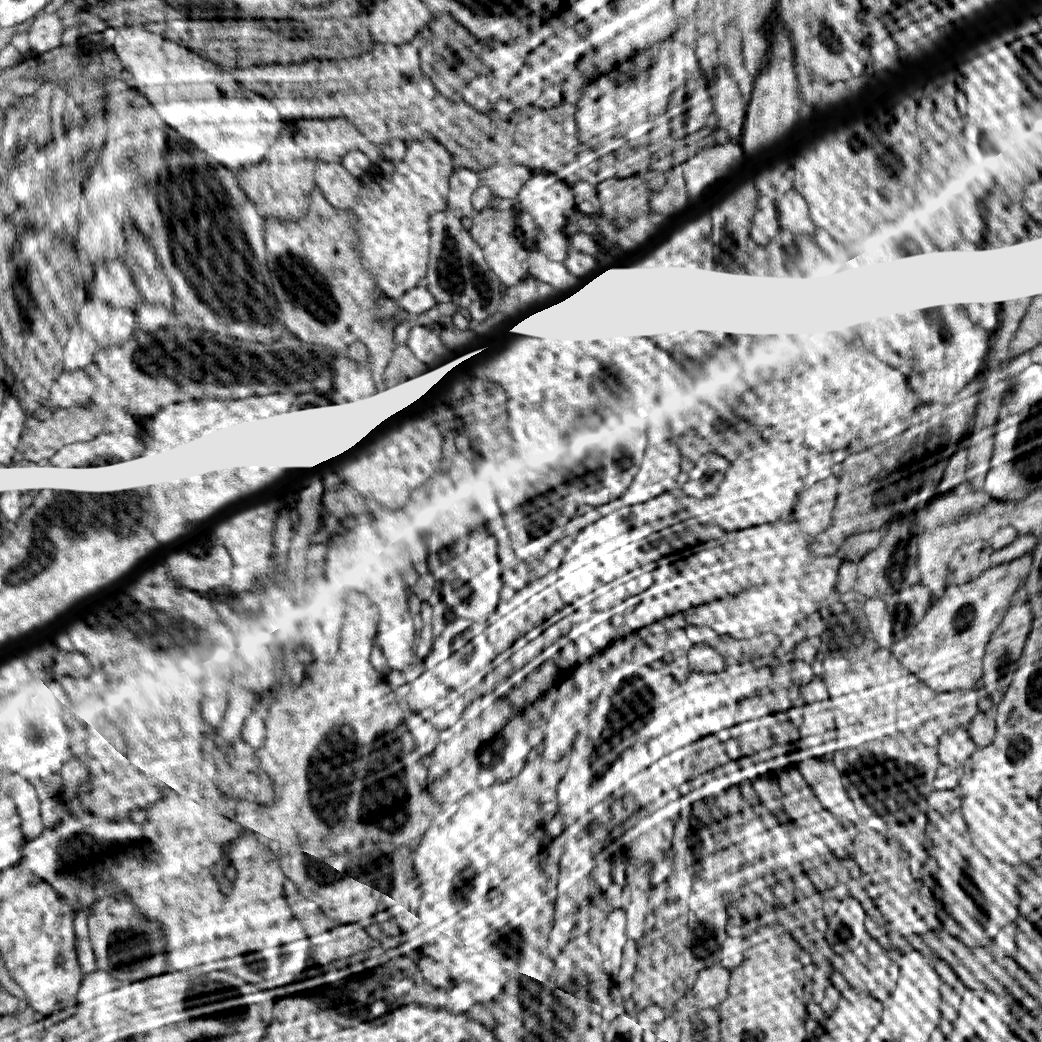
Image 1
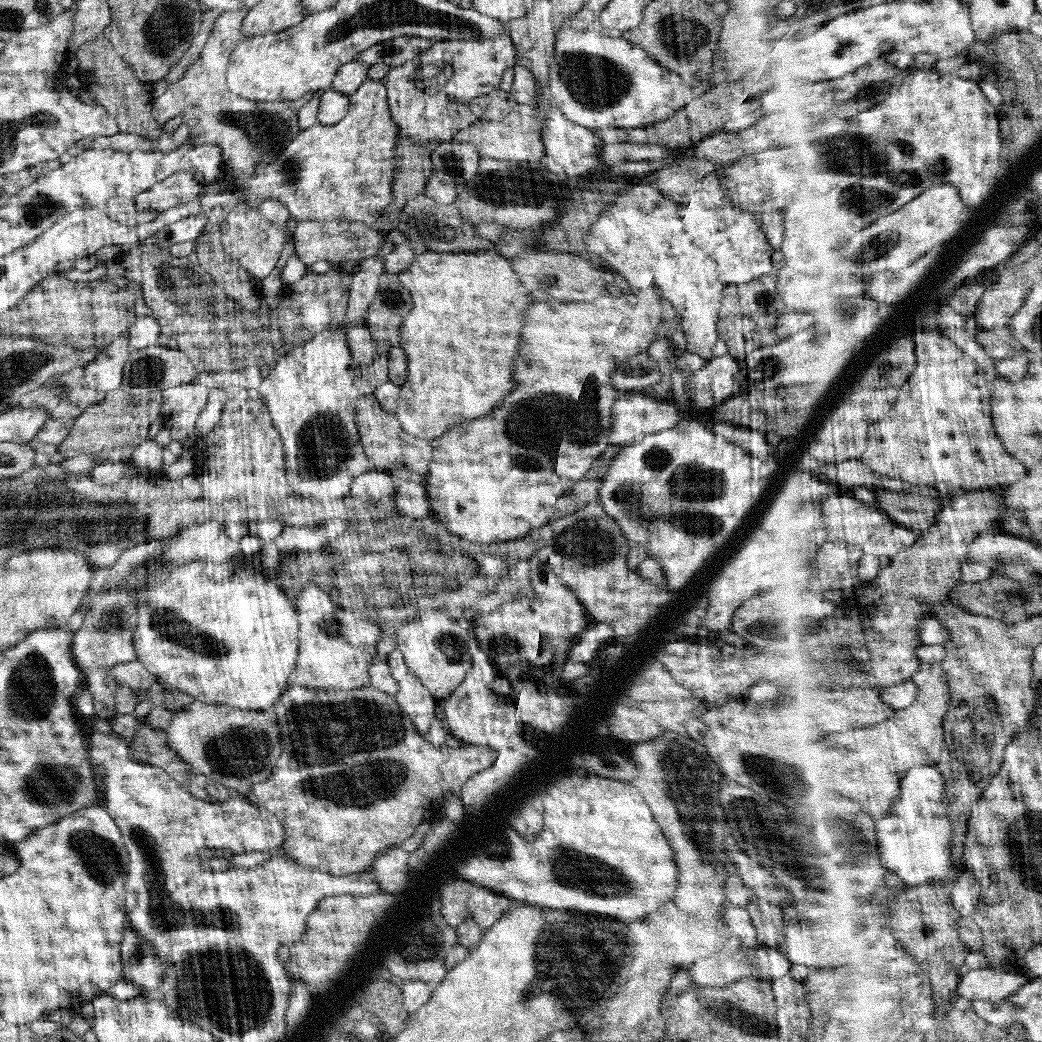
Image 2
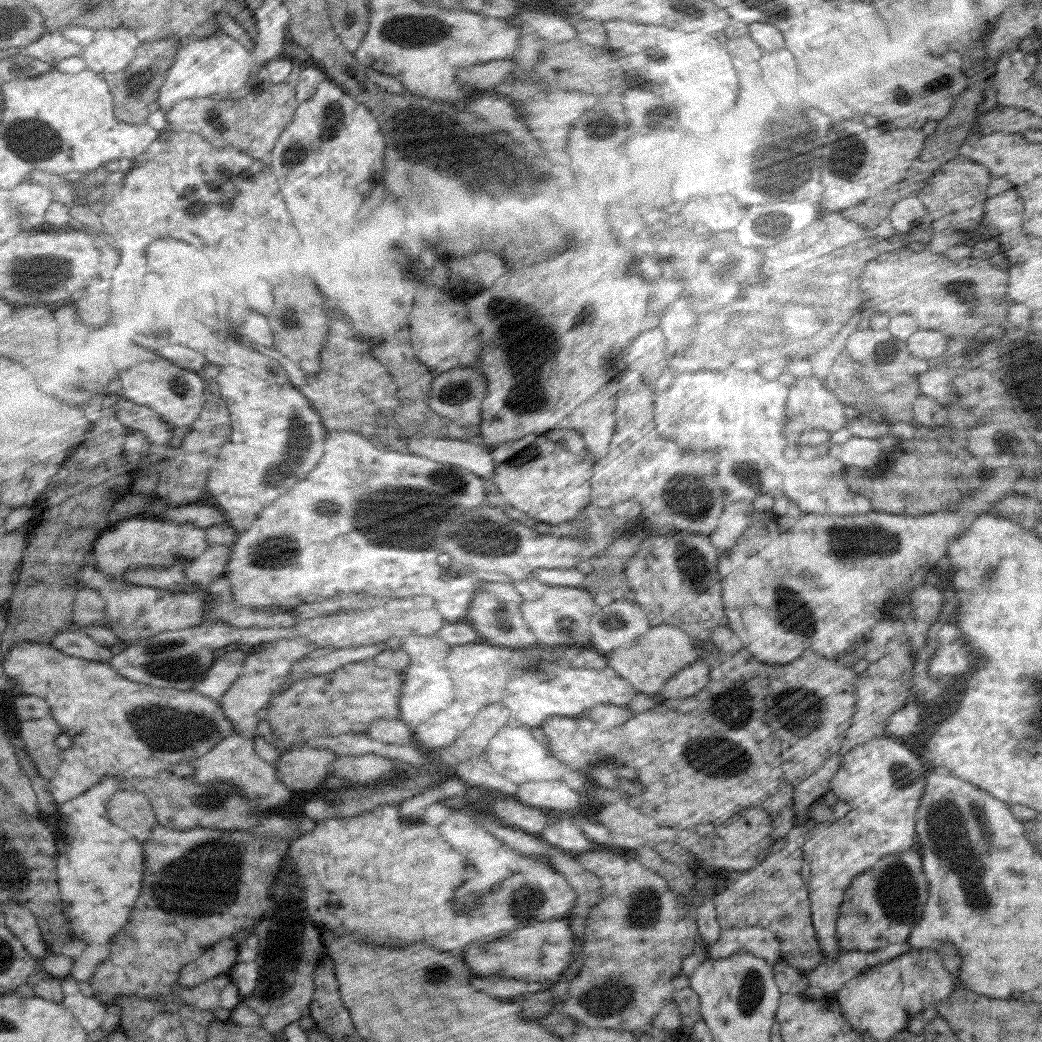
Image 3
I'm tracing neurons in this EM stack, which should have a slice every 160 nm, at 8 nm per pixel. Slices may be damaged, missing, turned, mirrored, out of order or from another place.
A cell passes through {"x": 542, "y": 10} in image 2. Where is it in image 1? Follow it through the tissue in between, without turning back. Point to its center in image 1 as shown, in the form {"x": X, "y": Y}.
{"x": 945, "y": 524}

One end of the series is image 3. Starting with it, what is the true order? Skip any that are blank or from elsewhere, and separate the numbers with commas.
3, 1, 2

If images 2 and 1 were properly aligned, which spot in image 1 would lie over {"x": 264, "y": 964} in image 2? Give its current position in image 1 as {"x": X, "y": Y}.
{"x": 108, "y": 827}

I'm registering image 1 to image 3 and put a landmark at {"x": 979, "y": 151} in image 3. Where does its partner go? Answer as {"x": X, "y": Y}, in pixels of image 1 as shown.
{"x": 911, "y": 985}

